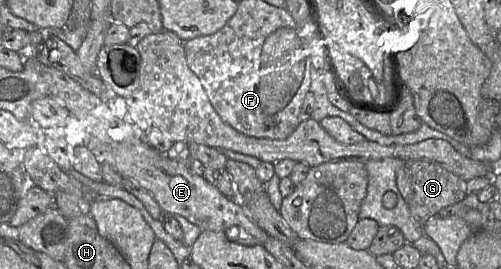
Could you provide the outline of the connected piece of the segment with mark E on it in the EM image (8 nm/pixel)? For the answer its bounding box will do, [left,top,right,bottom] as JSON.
[87,119,270,246]

